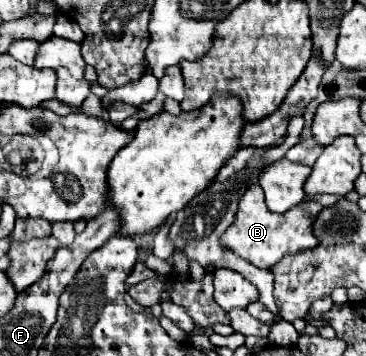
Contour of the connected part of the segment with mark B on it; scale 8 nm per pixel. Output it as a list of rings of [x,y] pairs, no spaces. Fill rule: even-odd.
[[[249,186],[245,196],[241,198],[241,204],[237,206],[237,216],[233,224],[225,230],[225,236],[221,236],[221,244],[225,244],[225,248],[229,248],[233,254],[241,256],[257,268],[271,268],[287,254],[315,248],[317,238],[313,236],[311,226],[321,208],[323,206],[317,202],[301,202],[289,208],[289,212],[273,214],[265,206],[263,190],[259,186]]]

